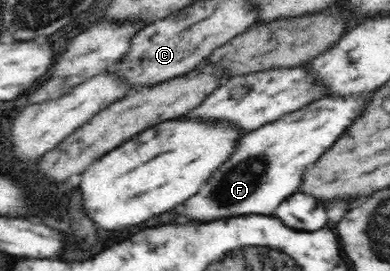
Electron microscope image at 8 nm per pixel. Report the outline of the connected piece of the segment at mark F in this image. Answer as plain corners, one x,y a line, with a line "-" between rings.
361,93
348,99
320,98
287,113
273,124
244,133
230,157
203,182
198,193
180,204
182,215
196,222
252,213
270,215
286,197
296,193
302,171
322,155
322,149
328,149
338,139
338,133
342,133
366,105
368,95

